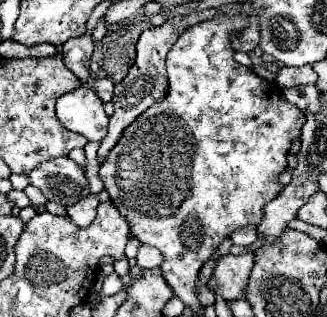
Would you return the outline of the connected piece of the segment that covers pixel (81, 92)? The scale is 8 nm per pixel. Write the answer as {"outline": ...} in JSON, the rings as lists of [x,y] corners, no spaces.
{"outline":[[[80,86],[56,102],[58,120],[72,132],[82,134],[88,142],[102,142],[108,132],[108,116],[102,100],[88,86]]]}

